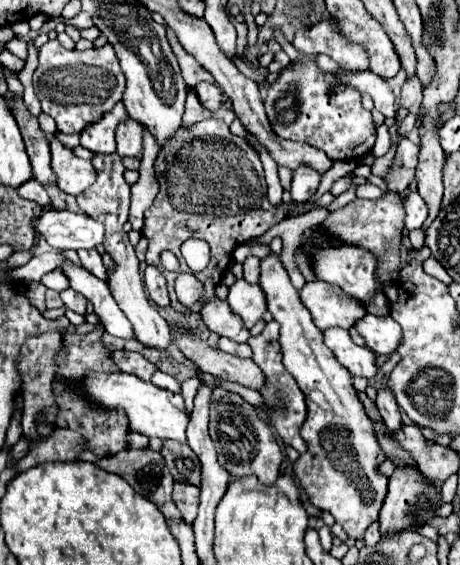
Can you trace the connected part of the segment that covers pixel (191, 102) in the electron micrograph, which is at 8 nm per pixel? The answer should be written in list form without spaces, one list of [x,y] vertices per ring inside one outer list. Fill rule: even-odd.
[[[190,88],[190,90],[188,90],[188,98],[186,98],[184,124],[186,124],[186,126],[190,126],[190,124],[196,124],[196,122],[200,122],[200,120],[204,120],[204,118],[210,118],[210,116],[212,116],[212,112],[210,112],[210,110],[206,110],[206,108],[200,104],[196,90],[194,90],[194,88]]]

